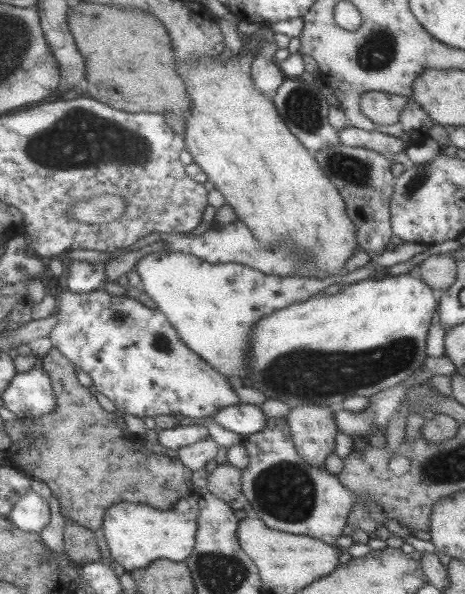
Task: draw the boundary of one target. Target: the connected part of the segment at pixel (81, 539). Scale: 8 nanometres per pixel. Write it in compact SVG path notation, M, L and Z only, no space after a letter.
M72 518L65 519L64 548L70 560L77 565L102 561L102 552L98 546L98 536L93 530L80 526Z

